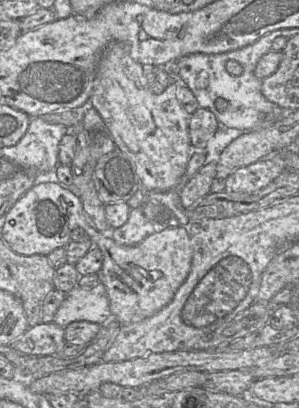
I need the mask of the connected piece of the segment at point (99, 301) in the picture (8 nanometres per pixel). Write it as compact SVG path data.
M102 282L93 288L79 285L66 293L53 322L67 327L76 321L88 321L104 325L112 318L107 291Z

